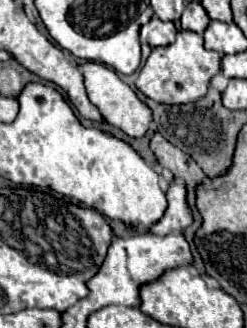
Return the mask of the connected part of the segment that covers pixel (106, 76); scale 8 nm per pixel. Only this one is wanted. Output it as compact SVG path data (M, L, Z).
M87 62L83 68L83 76L85 76L85 90L87 90L87 96L89 100L101 110L103 118L115 126L115 128L121 128L127 136L135 136L135 138L141 138L147 134L151 122L153 122L153 114L149 110L147 104L143 104L137 94L125 84L119 80L119 76L109 70L107 66L101 66L101 64L95 64L95 62Z

